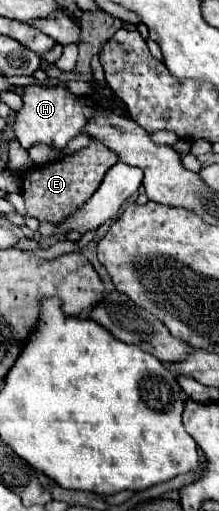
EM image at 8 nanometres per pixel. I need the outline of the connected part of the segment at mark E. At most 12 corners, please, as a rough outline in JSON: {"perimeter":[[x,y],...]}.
{"perimeter":[[91,143],[21,173],[29,215],[71,217],[117,155]]}

